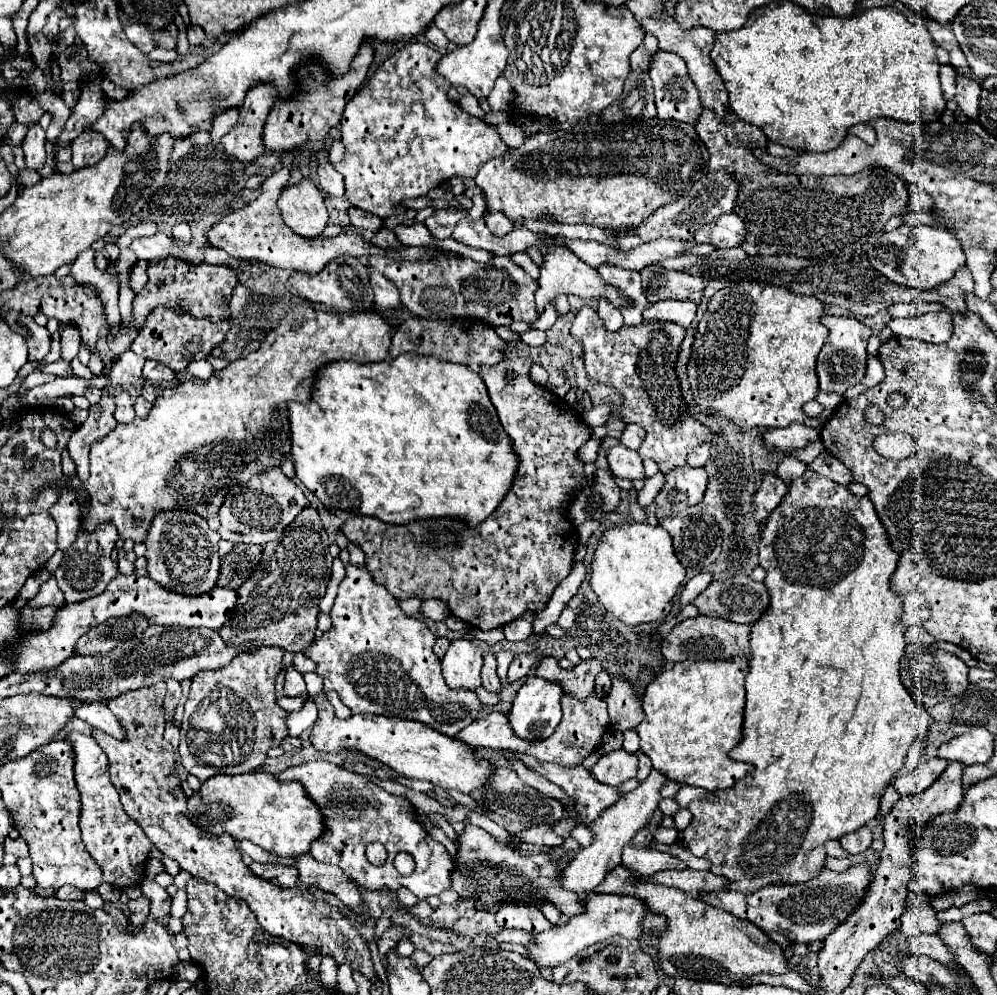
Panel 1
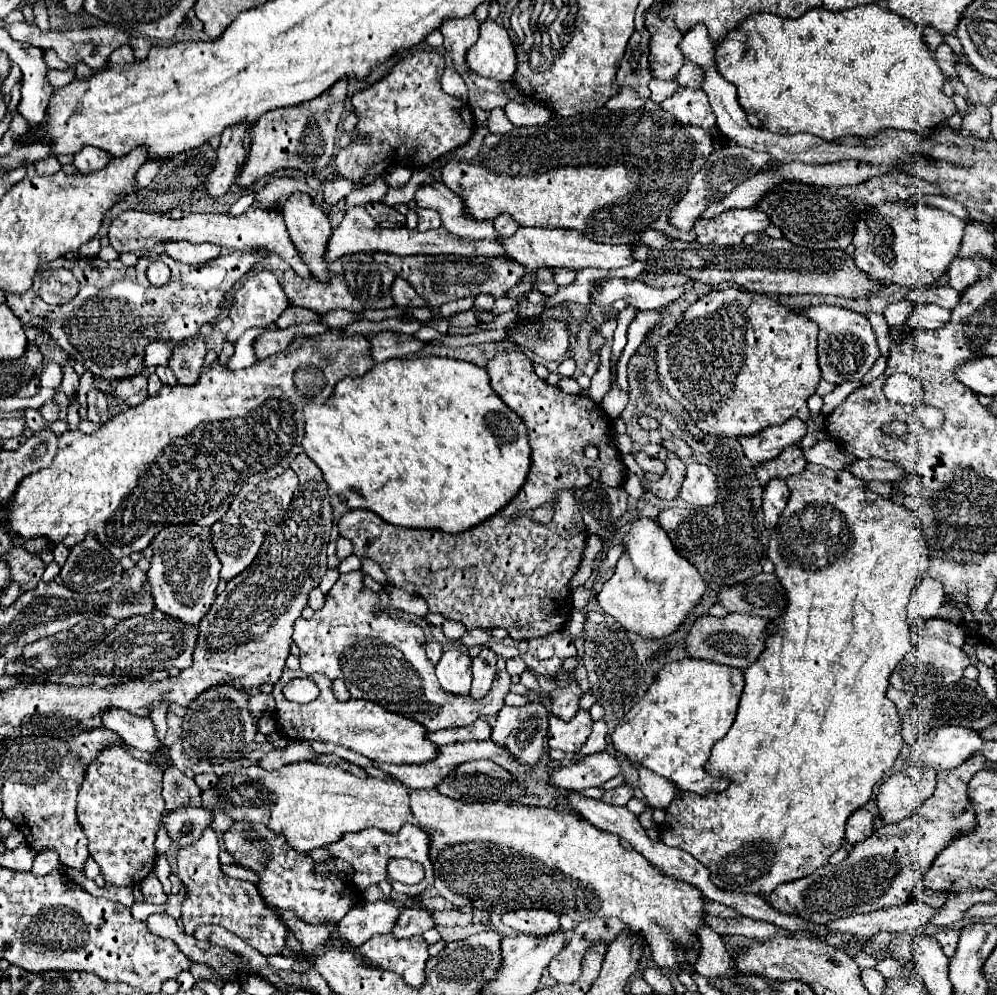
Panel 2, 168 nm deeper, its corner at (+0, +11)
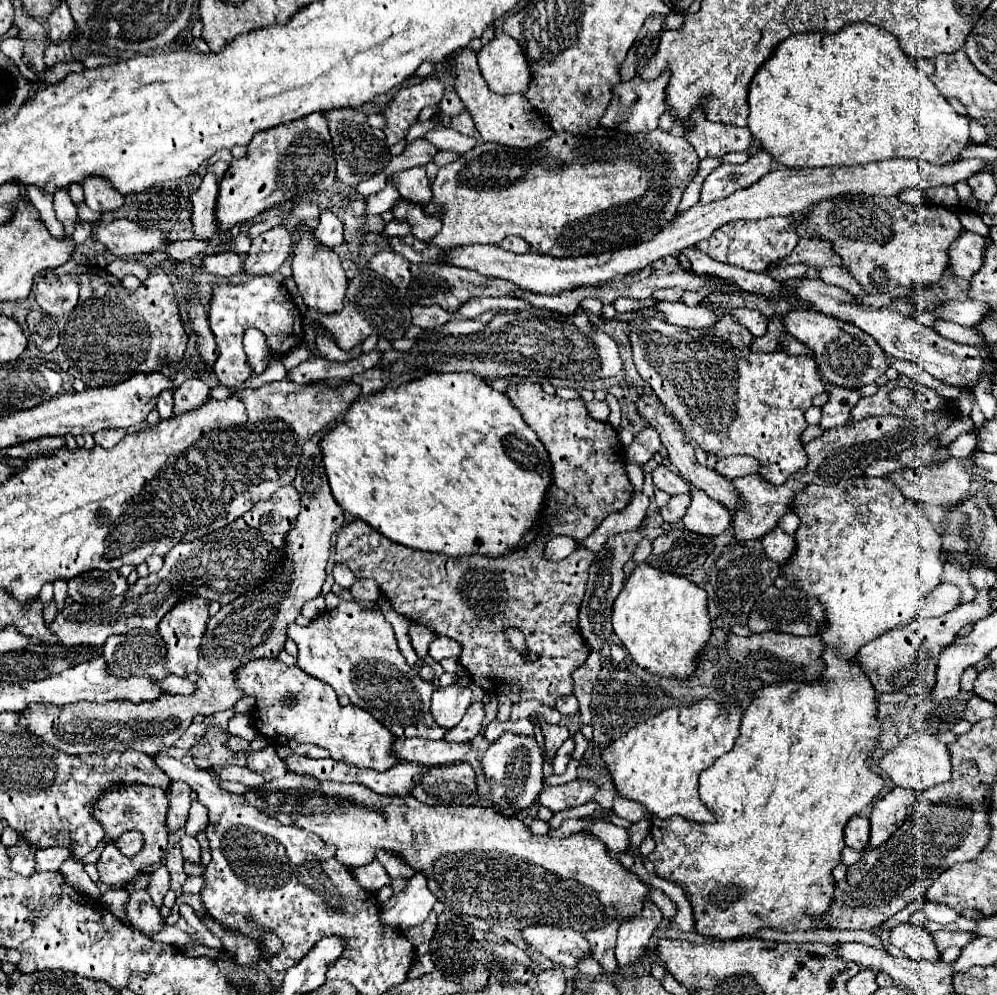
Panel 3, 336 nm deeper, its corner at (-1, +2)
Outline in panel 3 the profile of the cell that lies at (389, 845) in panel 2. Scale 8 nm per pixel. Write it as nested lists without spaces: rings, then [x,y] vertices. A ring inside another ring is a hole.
[[[379,852],[379,856],[375,856],[375,860],[379,860],[385,868],[385,872],[389,874],[391,882],[393,880],[411,880],[411,876],[415,876],[415,868],[411,868],[409,864],[403,864],[403,860],[399,860],[399,856],[391,856],[391,852]]]

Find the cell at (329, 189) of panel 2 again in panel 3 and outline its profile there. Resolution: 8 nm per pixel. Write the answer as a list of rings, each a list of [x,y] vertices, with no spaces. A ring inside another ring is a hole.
[[[325,210],[319,218],[319,226],[315,230],[315,236],[327,248],[335,248],[343,242],[343,222],[337,218],[337,214],[333,214],[331,210]]]

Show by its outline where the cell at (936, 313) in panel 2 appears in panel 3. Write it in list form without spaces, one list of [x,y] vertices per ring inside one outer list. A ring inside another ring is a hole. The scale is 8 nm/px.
[[[935,320],[933,330],[939,332],[941,336],[961,342],[961,344],[969,344],[969,346],[977,346],[981,342],[981,334],[975,328],[965,328],[959,326],[955,322],[947,322],[947,320]]]

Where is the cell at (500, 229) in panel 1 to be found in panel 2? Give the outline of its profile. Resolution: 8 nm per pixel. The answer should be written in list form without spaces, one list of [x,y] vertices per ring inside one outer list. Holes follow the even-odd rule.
[[[500,215],[498,219],[494,219],[494,229],[498,237],[512,237],[518,231],[518,223],[514,223],[510,215]]]

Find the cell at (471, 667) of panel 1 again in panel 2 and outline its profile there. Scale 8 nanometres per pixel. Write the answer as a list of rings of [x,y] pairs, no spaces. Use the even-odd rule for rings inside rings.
[[[452,645],[436,663],[436,677],[446,693],[468,695],[472,685],[472,659],[460,647]]]

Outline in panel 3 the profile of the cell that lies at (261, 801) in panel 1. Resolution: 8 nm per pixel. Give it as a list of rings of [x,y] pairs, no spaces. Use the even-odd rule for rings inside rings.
[[[287,772],[281,780],[267,782],[263,788],[253,788],[243,798],[247,800],[247,804],[259,808],[259,812],[263,812],[267,816],[271,814],[273,818],[277,818],[283,824],[315,832],[317,836],[321,836],[321,840],[325,844],[335,846],[335,858],[345,866],[363,866],[363,864],[373,862],[375,850],[379,850],[379,848],[385,848],[385,850],[391,850],[391,852],[403,856],[407,864],[411,864],[413,868],[419,868],[419,872],[427,874],[429,888],[437,896],[437,900],[443,902],[445,908],[449,908],[451,912],[455,912],[457,916],[467,918],[467,920],[471,916],[477,916],[477,918],[483,918],[487,922],[513,920],[513,922],[525,922],[525,926],[549,924],[549,926],[575,928],[579,932],[589,932],[589,930],[605,928],[607,924],[611,924],[611,920],[617,918],[617,912],[619,912],[619,922],[625,922],[625,920],[631,920],[631,918],[639,916],[639,912],[643,910],[643,904],[649,900],[649,886],[637,874],[633,874],[629,868],[625,868],[617,858],[613,858],[609,854],[609,848],[595,834],[581,830],[581,832],[575,832],[567,838],[557,838],[557,836],[551,836],[551,834],[537,836],[517,816],[503,816],[501,812],[495,812],[495,808],[491,808],[491,806],[489,808],[485,808],[485,806],[471,806],[471,808],[465,808],[465,806],[427,806],[427,804],[415,800],[413,796],[385,796],[385,794],[371,792],[371,788],[363,788],[363,784],[355,784],[355,782],[343,784],[343,782],[333,782],[333,780],[315,780],[313,776],[299,776],[297,772]]]

